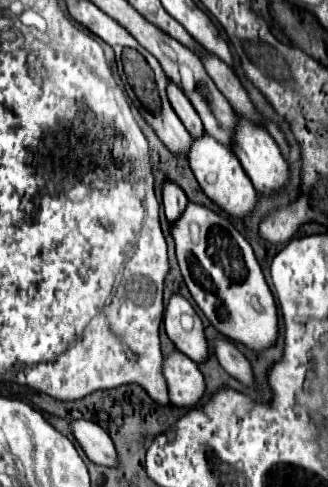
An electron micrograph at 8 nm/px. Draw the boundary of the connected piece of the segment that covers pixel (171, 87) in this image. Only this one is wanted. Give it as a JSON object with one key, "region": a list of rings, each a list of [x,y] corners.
{"region":[[[168,78],[168,100],[174,108],[174,112],[178,114],[178,118],[182,120],[182,124],[186,126],[186,130],[192,134],[192,136],[200,136],[202,134],[202,122],[200,122],[200,116],[196,114],[192,102],[186,98],[186,94]]]}

